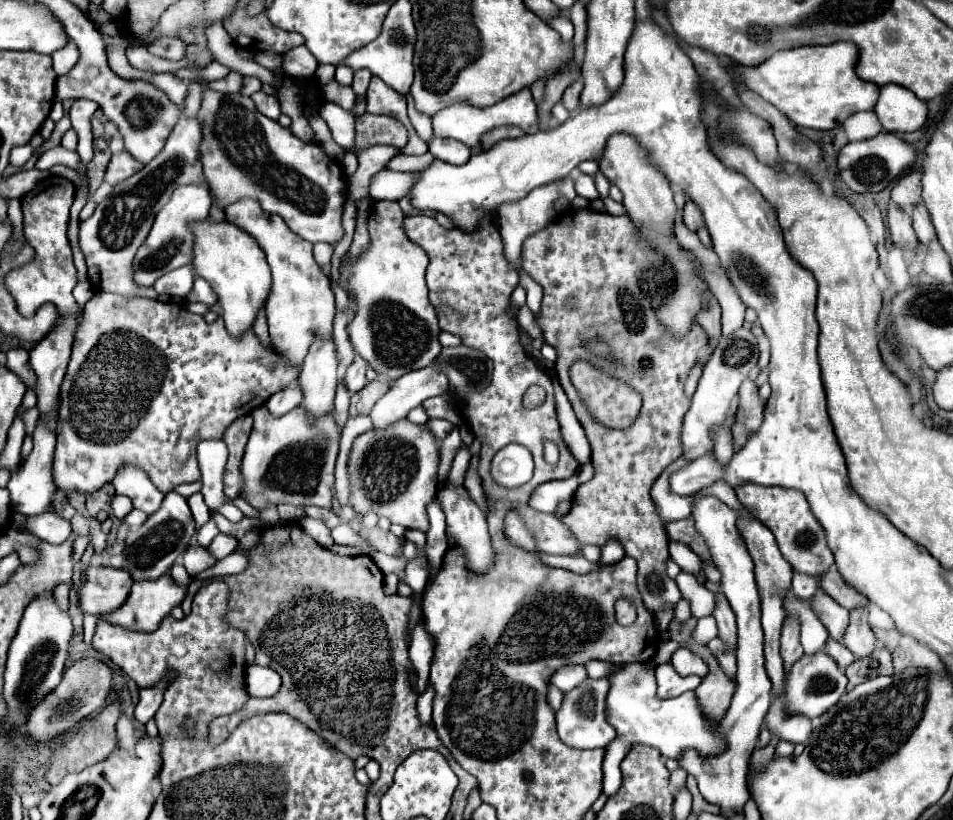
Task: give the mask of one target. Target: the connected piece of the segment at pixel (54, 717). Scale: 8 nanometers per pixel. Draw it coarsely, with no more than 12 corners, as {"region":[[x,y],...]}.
{"region":[[76,661],[28,717],[24,731],[48,741],[104,707],[112,673]]}

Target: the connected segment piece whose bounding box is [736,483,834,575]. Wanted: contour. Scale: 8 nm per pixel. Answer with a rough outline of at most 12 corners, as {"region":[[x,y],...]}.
{"region":[[746,483],[740,503],[772,529],[794,571],[834,565],[800,491]]}

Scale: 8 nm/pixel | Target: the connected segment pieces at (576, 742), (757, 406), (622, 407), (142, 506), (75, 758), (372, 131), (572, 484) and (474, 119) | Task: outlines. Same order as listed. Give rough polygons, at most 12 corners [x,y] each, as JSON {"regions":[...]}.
{"regions":[[[584,679],[556,711],[560,739],[606,747],[616,731],[604,713],[606,679]],[[744,381],[732,425],[736,451],[764,419],[758,387]],[[586,361],[570,369],[590,413],[612,429],[642,405],[632,387]],[[122,465],[112,479],[116,493],[130,497],[146,515],[164,499],[150,477]],[[120,701],[62,741],[46,771],[58,785],[108,757],[116,745]],[[394,117],[356,119],[356,147],[404,147],[406,127]],[[591,462],[564,481],[536,487],[528,505],[554,513],[556,505],[572,499],[576,489],[594,475]],[[530,89],[492,107],[454,105],[434,117],[434,135],[468,147],[514,125],[538,131]]]}

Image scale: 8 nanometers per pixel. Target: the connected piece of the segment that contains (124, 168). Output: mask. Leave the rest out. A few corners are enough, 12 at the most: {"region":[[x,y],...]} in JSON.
{"region":[[128,151],[112,155],[106,181],[118,185],[144,165]]}

